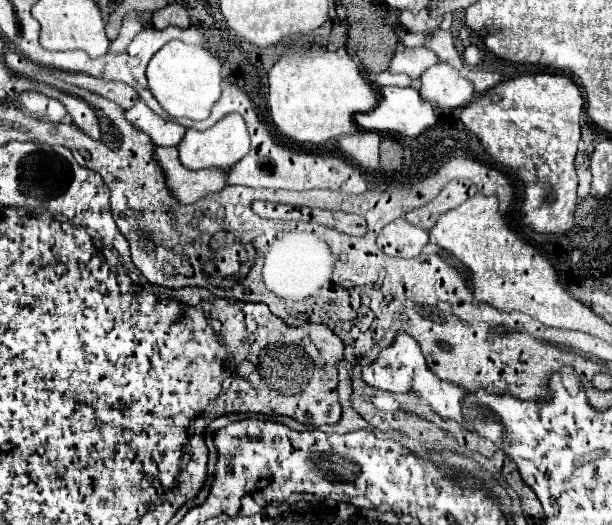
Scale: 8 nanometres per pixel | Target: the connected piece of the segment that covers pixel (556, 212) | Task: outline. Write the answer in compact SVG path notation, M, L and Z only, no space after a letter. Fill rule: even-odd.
M567 74L511 78L477 96L461 110L461 122L481 140L489 156L511 168L525 184L521 218L535 232L563 234L573 226L577 208L577 172L573 162L581 140L581 112L581 92Z

